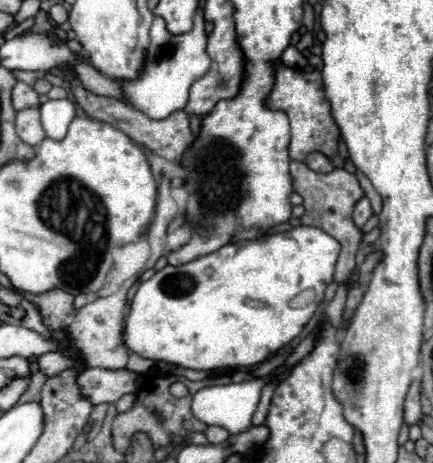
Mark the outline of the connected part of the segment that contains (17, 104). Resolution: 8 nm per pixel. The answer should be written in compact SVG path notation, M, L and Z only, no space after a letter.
M18 81L14 91L12 91L12 101L14 101L14 109L22 111L22 109L28 109L28 107L38 107L40 95L30 85Z

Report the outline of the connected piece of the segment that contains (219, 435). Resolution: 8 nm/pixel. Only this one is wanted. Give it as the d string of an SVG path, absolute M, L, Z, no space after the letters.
M208 427L204 435L206 435L206 439L210 443L224 443L230 437L230 433L226 429L222 429L222 427Z

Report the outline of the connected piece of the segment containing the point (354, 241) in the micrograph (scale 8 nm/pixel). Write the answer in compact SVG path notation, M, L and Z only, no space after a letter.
M302 161L290 163L290 173L294 179L294 191L302 195L304 207L306 207L306 213L302 217L302 225L322 227L328 235L336 237L342 243L342 253L340 253L338 263L336 263L334 281L338 285L340 283L348 285L354 277L356 251L358 251L358 245L362 239L362 231L352 221L352 209L354 209L356 201L360 201L364 197L364 191L362 191L354 173L348 173L346 169L332 169L332 171L336 171L336 173L316 173Z

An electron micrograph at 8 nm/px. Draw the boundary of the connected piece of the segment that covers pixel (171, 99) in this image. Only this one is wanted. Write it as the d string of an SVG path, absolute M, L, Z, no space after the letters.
M198 7L194 15L194 29L182 35L172 35L166 29L166 23L162 17L154 17L152 29L150 29L150 45L144 55L142 71L136 79L120 81L122 85L122 97L126 103L142 111L144 115L152 119L164 119L174 111L180 111L188 103L188 91L194 81L206 75L210 67L210 57L206 53L206 31L204 31L204 9Z

